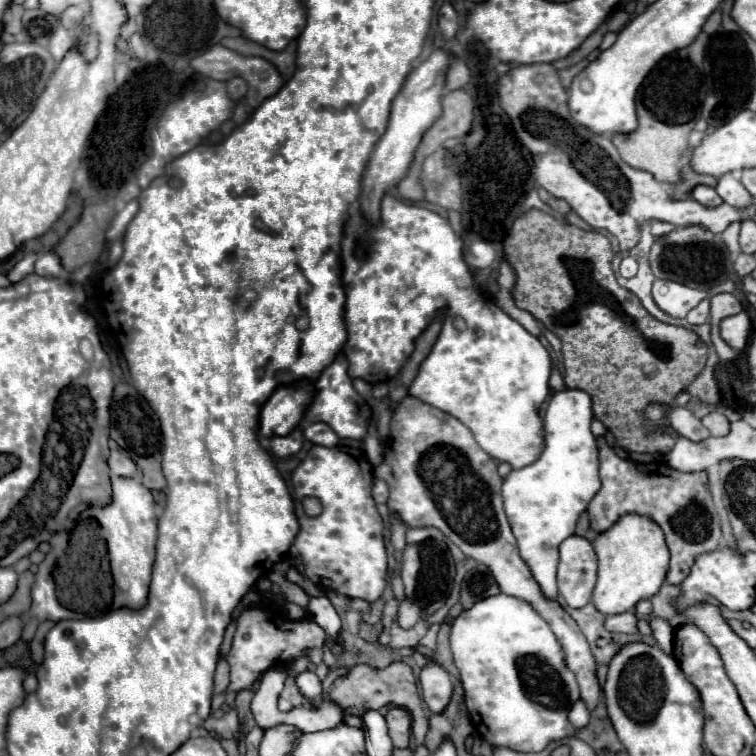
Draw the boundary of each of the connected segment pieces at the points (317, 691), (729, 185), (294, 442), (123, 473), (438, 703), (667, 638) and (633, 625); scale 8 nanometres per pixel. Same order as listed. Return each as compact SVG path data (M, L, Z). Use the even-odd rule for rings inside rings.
M303 672L295 678L295 684L299 688L299 692L307 698L307 700L315 700L317 696L321 696L321 680L313 674L313 672Z
M721 176L721 178L717 180L715 190L719 192L719 196L721 196L727 204L731 204L731 206L735 206L735 208L747 208L747 206L751 204L749 192L747 192L745 186L743 186L739 180L735 180L733 176Z
M295 428L287 436L273 436L271 438L271 454L277 458L287 458L287 456L297 454L301 450L301 444L303 444L303 430Z
M113 450L113 452L111 452L109 468L111 468L113 474L117 474L117 476L121 476L121 478L137 478L137 476L139 476L137 464L133 466L131 458L127 458L125 454L121 454L119 450Z
M429 662L421 670L421 690L429 710L433 714L441 714L447 708L453 694L451 676L437 662Z
M653 618L649 624L651 624L653 636L657 640L657 646L665 654L671 654L673 652L673 628L669 626L669 622L663 620L663 618Z
M623 612L615 616L607 616L607 630L609 632L625 632L625 634L637 634L637 616L635 612Z

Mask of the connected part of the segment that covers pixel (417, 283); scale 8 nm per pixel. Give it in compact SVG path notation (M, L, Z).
M397 185L391 187L385 194L385 198L381 200L381 224L377 226L369 226L365 224L363 216L359 212L353 212L351 214L351 224L345 226L343 230L343 242L341 242L341 260L343 260L343 284L345 284L345 294L347 294L347 302L345 302L345 326L347 326L347 342L343 346L343 352L351 352L351 356L347 356L349 360L349 376L351 378L363 378L363 380L369 380L369 382L377 382L377 380L389 380L393 378L399 368L403 366L403 362L407 360L407 356L413 352L413 340L429 326L429 322L435 318L437 310L441 308L447 308L445 312L445 320L443 320L443 332L439 334L439 340L433 344L429 356L425 358L420 366L419 372L412 382L409 388L409 394L455 416L457 420L461 420L475 436L477 444L487 452L491 454L495 460L499 462L507 462L511 464L511 468L523 468L527 464L533 464L541 450L543 450L543 420L539 416L539 410L541 410L541 404L545 402L545 398L549 396L549 376L551 376L551 358L547 354L547 350L543 348L543 344L531 336L519 322L515 322L511 316L507 316L497 304L493 304L491 300L485 300L483 294L479 294L473 286L473 276L463 260L463 242L461 238L453 232L453 228L449 226L447 218L423 208L423 199L425 199L425 190L423 190L423 198L413 202L413 200L405 200L399 198L393 198L391 189L397 189Z

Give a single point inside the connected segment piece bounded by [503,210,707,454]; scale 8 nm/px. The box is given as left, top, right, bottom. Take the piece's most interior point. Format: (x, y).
(564, 278)

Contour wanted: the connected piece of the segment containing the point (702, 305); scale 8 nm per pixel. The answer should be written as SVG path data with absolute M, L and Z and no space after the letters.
M701 300L689 314L687 322L689 324L705 324L709 320L709 300Z

